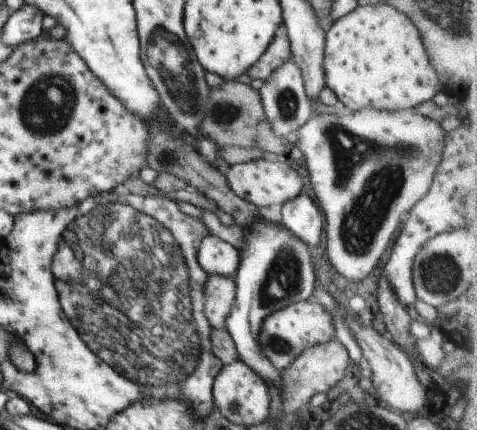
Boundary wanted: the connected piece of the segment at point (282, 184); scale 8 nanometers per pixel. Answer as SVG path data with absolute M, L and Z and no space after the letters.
M281 158L277 162L272 160L250 160L250 162L230 165L230 170L226 172L229 188L244 202L252 203L258 208L283 205L302 194L302 178L298 172L293 170L285 159Z

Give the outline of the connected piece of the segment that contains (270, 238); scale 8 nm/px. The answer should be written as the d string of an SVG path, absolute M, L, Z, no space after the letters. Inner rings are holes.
M261 218L254 226L244 230L244 248L242 248L241 262L234 277L236 292L233 310L226 318L225 330L231 335L236 346L237 355L241 362L246 362L256 374L269 385L282 386L282 371L276 370L272 362L262 354L262 346L258 342L260 330L264 320L275 311L281 310L296 302L309 301L313 297L315 277L315 264L312 262L310 249L300 238L296 238L292 232L288 232L280 223L271 223Z

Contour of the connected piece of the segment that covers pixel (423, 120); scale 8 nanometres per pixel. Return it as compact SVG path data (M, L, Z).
M365 109L350 114L314 114L296 132L296 147L302 152L314 196L326 218L326 254L330 264L350 280L364 280L388 250L396 230L402 226L410 208L430 190L442 160L444 136L451 123L437 123L414 109L386 111Z

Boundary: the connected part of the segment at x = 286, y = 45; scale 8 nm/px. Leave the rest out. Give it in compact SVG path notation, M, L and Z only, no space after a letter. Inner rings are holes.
M274 36L266 52L248 71L247 74L252 79L266 81L270 74L274 73L286 60L291 59L291 43L284 40L282 36Z

